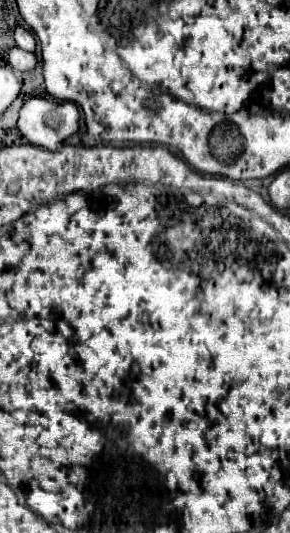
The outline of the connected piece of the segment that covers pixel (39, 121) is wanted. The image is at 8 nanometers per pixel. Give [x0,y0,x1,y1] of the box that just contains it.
[18,98,78,150]

